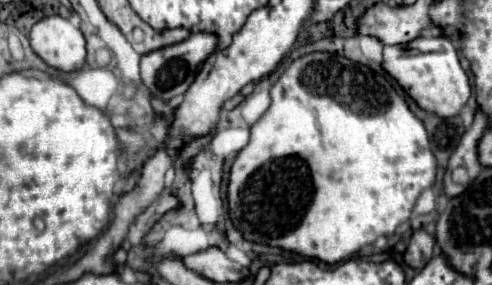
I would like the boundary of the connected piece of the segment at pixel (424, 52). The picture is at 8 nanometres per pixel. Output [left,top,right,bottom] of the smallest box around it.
[382,36,470,118]

